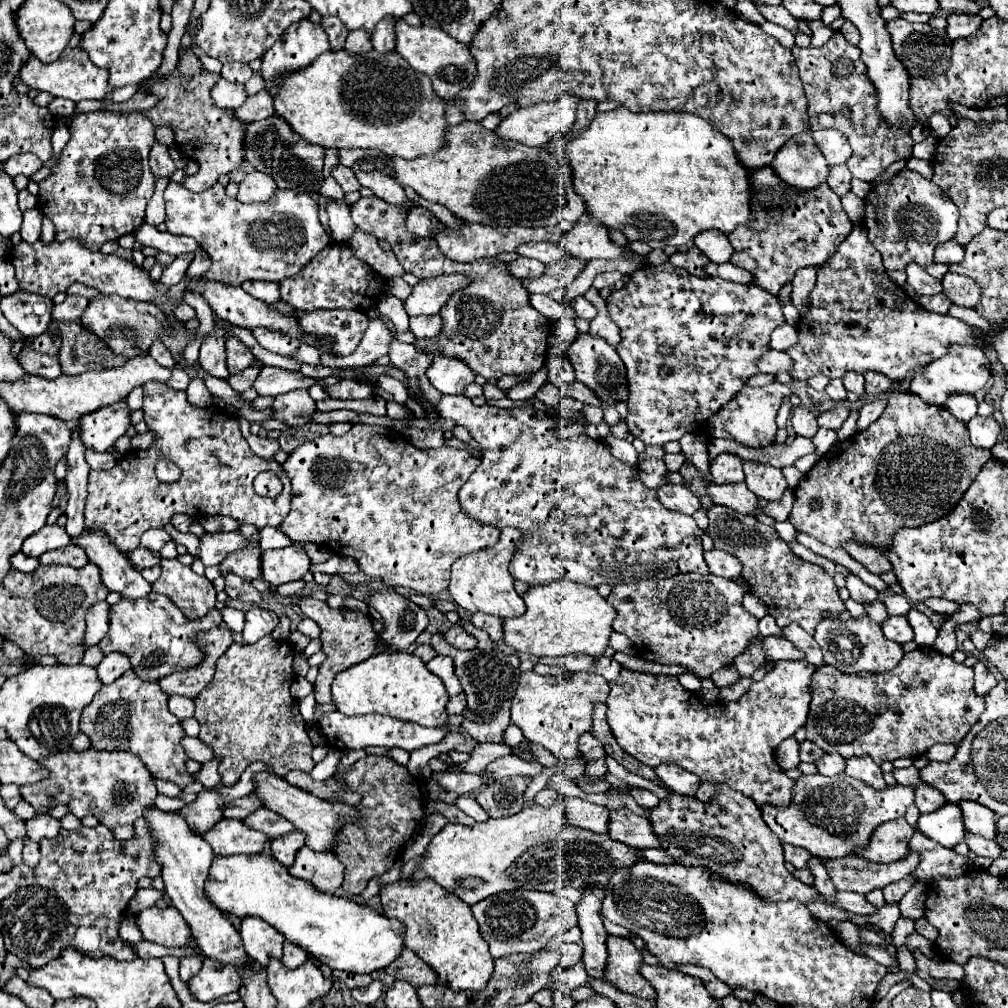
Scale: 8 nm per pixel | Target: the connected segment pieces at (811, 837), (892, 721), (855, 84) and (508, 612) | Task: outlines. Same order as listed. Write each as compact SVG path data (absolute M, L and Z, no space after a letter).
M810 774L794 780L794 792L788 808L776 808L764 804L760 808L762 820L778 836L782 844L792 844L808 850L812 856L830 860L850 856L854 848L868 846L870 834L884 822L898 820L906 814L908 806L914 804L914 788L910 786L888 786L874 790L860 780L852 780L846 774L822 776Z
M930 646L906 652L892 672L842 674L832 666L820 666L812 674L812 700L806 722L806 738L824 752L836 752L844 758L870 756L876 764L894 762L896 758L918 758L934 744L960 744L984 712L984 700L974 692L974 668L954 662L950 656Z
M834 32L832 38L820 48L794 46L792 54L796 66L800 68L800 80L808 98L810 130L836 128L848 138L852 158L846 162L846 166L854 178L874 182L892 162L912 158L914 142L910 132L892 132L892 128L880 120L880 112L876 112L876 88L872 88L872 82L864 72L860 48L848 44L840 32Z
M504 528L500 534L500 540L492 548L484 548L480 552L472 552L470 556L462 556L452 564L452 578L450 578L450 594L454 602L468 610L468 612L486 612L500 618L512 618L520 616L526 606L524 600L514 590L514 578L508 572L508 564L516 552L516 542L522 538L520 530L516 528Z

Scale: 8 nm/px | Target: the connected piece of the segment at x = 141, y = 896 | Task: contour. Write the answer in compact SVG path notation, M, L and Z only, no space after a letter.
M154 888L138 890L136 896L132 898L132 902L128 902L128 910L130 910L130 912L140 912L140 910L144 910L144 908L150 908L150 906L154 906L154 902L156 902L158 898L162 898L162 896L164 896L164 892L158 892L158 890L154 890Z

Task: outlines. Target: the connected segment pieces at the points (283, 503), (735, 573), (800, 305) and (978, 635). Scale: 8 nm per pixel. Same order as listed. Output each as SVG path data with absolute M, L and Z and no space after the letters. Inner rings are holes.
M148 382L148 384L144 384L144 406L142 406L142 410L144 410L144 422L150 426L150 430L156 432L156 442L154 442L154 446L150 446L148 450L130 450L130 452L126 452L124 458L120 458L112 470L106 470L106 472L90 470L90 474L88 474L88 498L86 498L86 528L88 528L88 530L106 532L106 536L112 538L112 544L116 544L116 548L120 548L120 550L126 552L126 550L134 550L136 546L140 546L140 538L142 538L142 534L144 534L146 530L150 530L150 528L164 528L166 524L170 524L170 518L172 518L174 514L188 514L190 518L202 518L202 516L206 516L206 514L208 514L208 516L210 516L210 514L220 514L220 516L236 518L236 520L240 520L242 524L254 524L254 526L258 526L258 530L262 530L264 526L280 526L280 522L284 520L284 516L286 516L288 510L290 510L290 492L292 492L290 480L284 476L282 466L280 466L276 460L262 460L262 458L258 458L258 456L250 450L248 442L244 440L244 436L242 436L242 432L240 432L238 420L236 420L234 416L224 416L224 414L222 414L220 420L214 420L208 410L192 408L192 406L188 404L184 392L176 392L176 390L168 388L168 386L162 384L162 382ZM160 456L166 456L168 460L172 460L172 462L182 470L182 476L180 476L178 482L174 482L174 484L158 482L158 478L154 476L154 464L156 464L156 460L158 460ZM262 470L272 470L272 472L276 472L278 476L284 476L284 478L280 478L282 484L284 484L284 488L282 488L282 492L280 492L276 498L262 498L262 496L258 496L258 494L254 492L252 480L254 480Z
M712 548L712 550L704 552L704 560L706 560L706 564L708 564L708 568L714 576L722 576L722 578L728 578L728 580L740 578L742 564L736 560L736 556L730 556L724 550Z
M802 268L800 272L796 272L794 280L792 280L792 304L798 308L798 312L804 312L808 306L808 294L816 284L816 272L820 268Z
M976 630L974 634L970 634L970 640L974 642L976 650L978 650L978 652L982 652L982 650L984 650L984 648L988 648L988 644L992 642L992 636L990 636L990 634L986 634L986 632L982 632L982 630Z

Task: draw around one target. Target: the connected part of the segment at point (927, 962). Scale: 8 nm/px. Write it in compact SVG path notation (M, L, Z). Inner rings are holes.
M918 950L914 952L914 960L916 960L916 968L928 972L932 978L946 978L946 980L956 980L956 982L962 982L964 978L964 970L954 962L948 962L948 960L934 962Z

